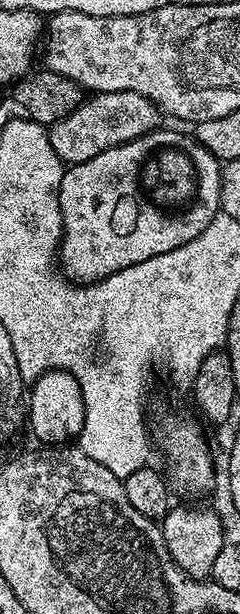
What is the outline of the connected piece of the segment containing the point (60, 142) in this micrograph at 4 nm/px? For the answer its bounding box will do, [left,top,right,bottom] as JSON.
[49,91,160,165]

